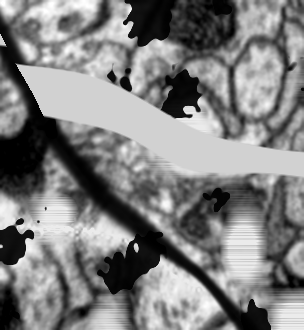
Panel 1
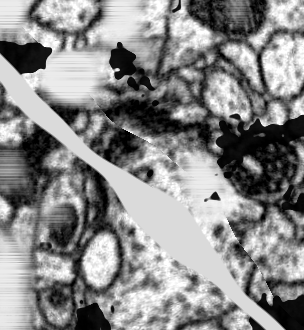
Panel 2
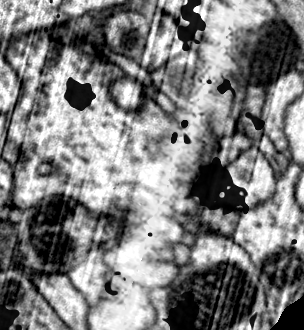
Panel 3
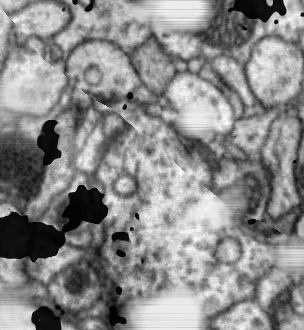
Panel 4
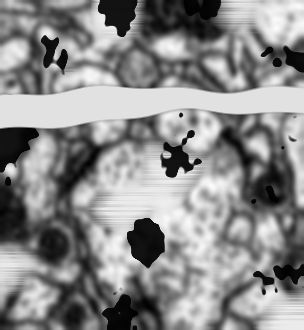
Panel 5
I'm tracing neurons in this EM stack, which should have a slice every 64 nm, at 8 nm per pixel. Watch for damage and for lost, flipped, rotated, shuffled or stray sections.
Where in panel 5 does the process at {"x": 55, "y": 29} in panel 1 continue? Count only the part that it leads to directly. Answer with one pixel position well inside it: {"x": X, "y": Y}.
{"x": 15, "y": 54}

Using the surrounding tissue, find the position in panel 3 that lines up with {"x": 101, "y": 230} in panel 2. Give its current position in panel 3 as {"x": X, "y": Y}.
{"x": 150, "y": 112}

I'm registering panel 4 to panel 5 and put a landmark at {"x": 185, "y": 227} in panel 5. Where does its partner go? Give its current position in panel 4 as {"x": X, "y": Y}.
{"x": 175, "y": 235}

